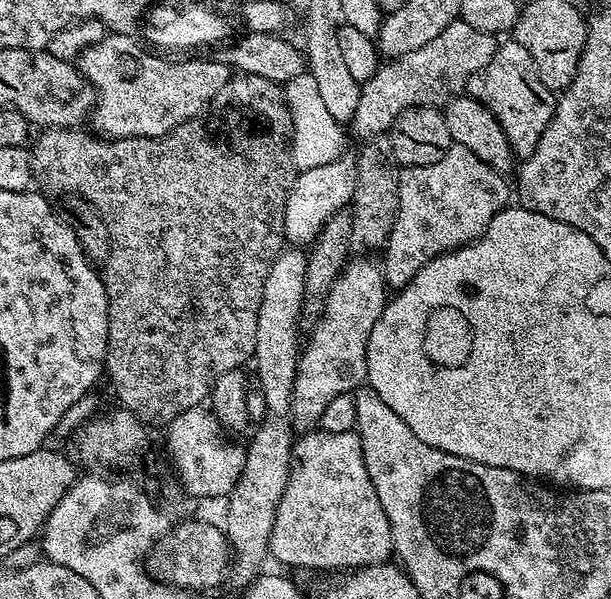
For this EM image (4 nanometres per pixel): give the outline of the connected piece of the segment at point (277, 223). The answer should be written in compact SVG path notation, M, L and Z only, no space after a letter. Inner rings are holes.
M246 74L230 75L227 86L211 98L204 112L191 117L177 128L173 128L166 136L155 138L119 138L111 140L97 134L84 136L77 128L46 128L40 133L37 141L31 144L29 157L33 171L33 184L46 197L81 196L98 212L107 226L107 234L111 238L111 250L103 265L105 293L109 299L109 337L107 338L107 354L105 355L104 375L113 379L113 392L121 399L120 407L133 412L146 426L152 424L168 425L183 410L202 407L208 401L213 383L223 374L236 372L249 364L255 350L255 330L259 322L259 306L263 298L263 286L267 282L267 274L275 262L275 258L286 243L284 234L284 207L287 206L289 191L295 177L293 166L293 119L285 101L285 94L280 83L267 78ZM141 164L145 168L153 168L153 176L157 180L174 180L177 188L157 188L150 196L145 196L141 189Z

